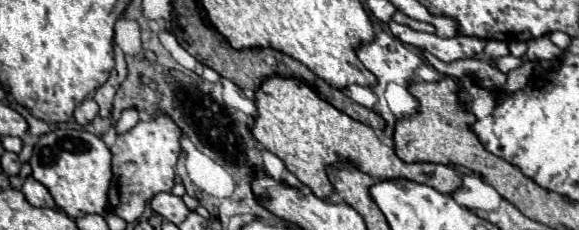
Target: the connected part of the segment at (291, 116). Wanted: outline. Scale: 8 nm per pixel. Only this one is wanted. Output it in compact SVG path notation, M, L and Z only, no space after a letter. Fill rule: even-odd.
M282 76L268 78L256 92L256 108L258 108L258 116L252 126L254 138L268 152L282 158L286 168L302 184L310 186L312 192L322 200L328 200L334 192L334 188L328 186L326 168L342 160L354 164L362 172L368 172L376 180L406 178L418 184L432 186L434 190L448 196L462 186L458 172L450 166L402 162L396 156L394 148L386 146L370 126L336 110L332 104L322 100L308 84L300 82L298 78L282 78Z

